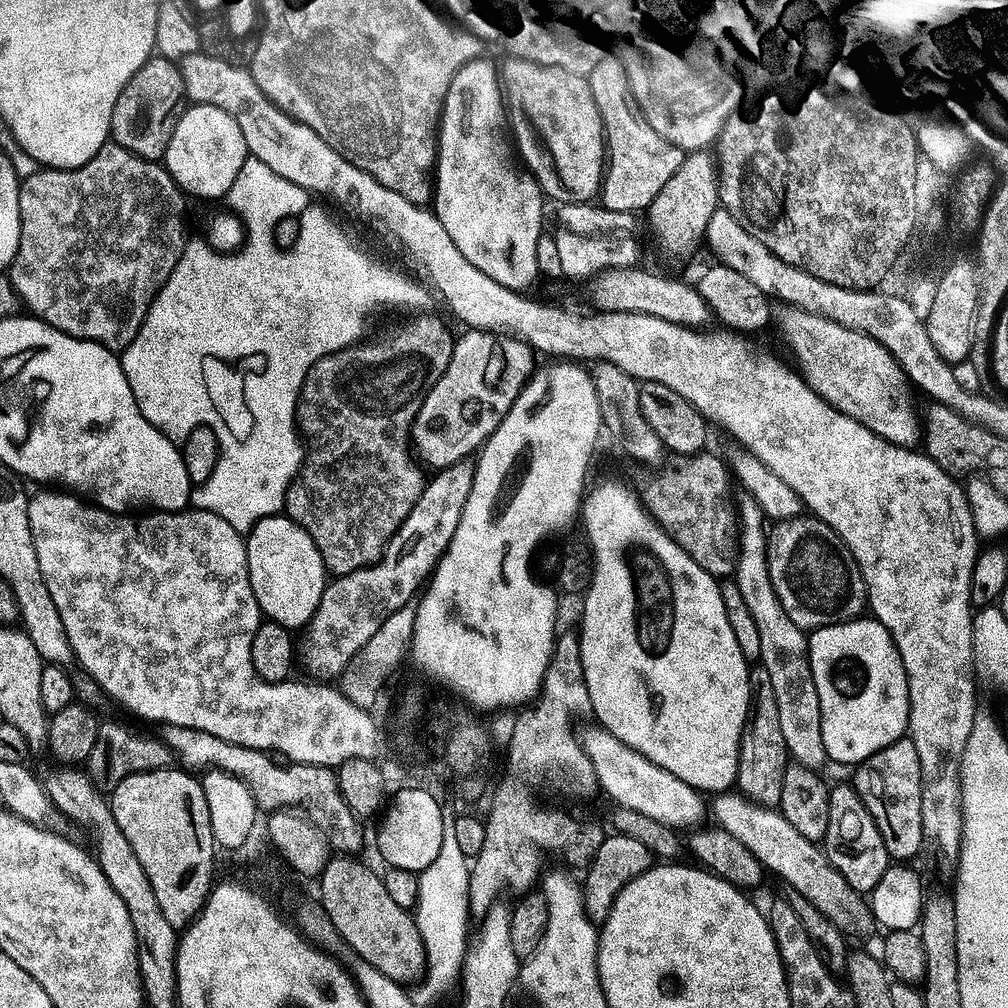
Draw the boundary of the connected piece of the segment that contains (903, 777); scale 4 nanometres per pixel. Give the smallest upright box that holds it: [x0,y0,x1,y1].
[854,738,926,862]

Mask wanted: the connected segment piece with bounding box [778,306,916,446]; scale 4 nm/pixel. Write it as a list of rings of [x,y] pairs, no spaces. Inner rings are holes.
[[[793,306],[781,307],[778,324],[800,363],[799,371],[809,387],[841,414],[856,419],[876,435],[901,446],[915,445],[916,424],[908,420],[908,396],[900,388],[909,387],[900,363],[865,332],[855,332],[838,322]]]

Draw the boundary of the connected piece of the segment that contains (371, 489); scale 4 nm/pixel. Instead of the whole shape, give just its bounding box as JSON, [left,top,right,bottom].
[286,320,453,578]

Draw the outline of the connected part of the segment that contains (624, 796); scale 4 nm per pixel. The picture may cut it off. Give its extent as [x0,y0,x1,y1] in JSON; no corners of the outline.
[582,726,708,830]

